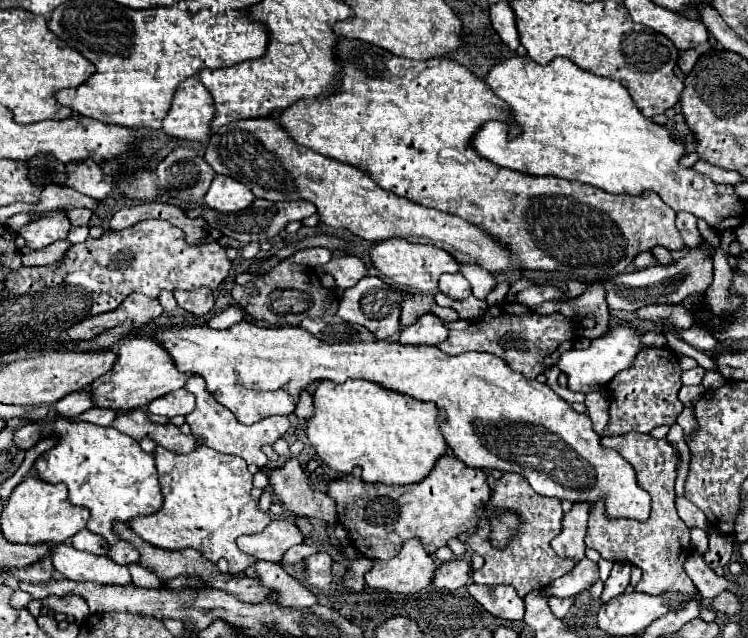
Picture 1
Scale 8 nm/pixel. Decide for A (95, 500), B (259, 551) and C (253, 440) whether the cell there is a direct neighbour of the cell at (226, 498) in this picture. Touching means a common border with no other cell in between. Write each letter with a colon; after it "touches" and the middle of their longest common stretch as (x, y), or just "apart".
A: touches (161, 492)
B: touches (251, 534)
C: touches (224, 453)

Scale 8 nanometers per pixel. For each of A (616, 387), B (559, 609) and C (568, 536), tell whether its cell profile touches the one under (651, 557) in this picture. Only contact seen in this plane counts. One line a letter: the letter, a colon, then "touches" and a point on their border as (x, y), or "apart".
A: touches (626, 433)
B: apart
C: touches (586, 526)

